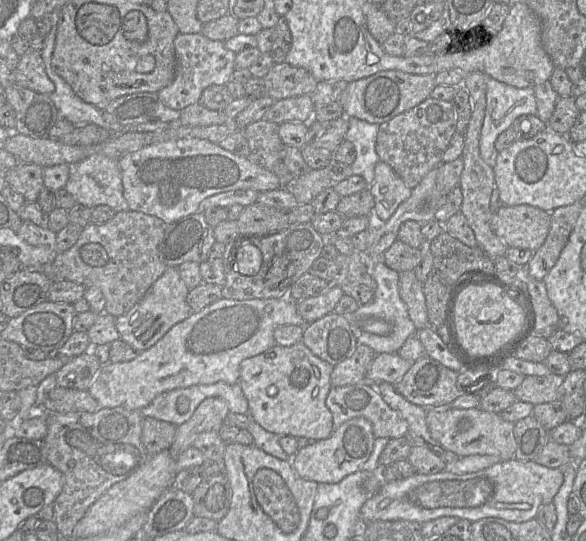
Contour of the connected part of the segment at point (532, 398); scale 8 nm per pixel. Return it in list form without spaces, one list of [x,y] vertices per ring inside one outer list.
[[[555,374],[526,376],[514,390],[516,400],[532,405],[560,402],[564,377]]]

